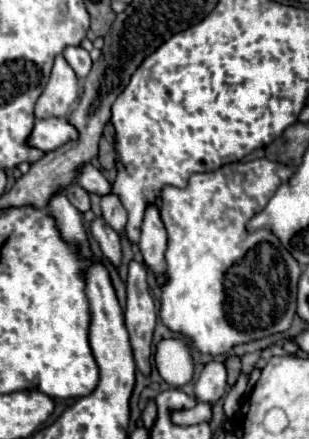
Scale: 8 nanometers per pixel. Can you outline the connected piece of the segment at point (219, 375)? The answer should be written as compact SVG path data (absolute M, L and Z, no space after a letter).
M209 362L199 380L195 382L195 398L197 402L207 402L207 404L217 404L219 398L225 394L225 386L227 386L227 372L225 366L221 362Z

